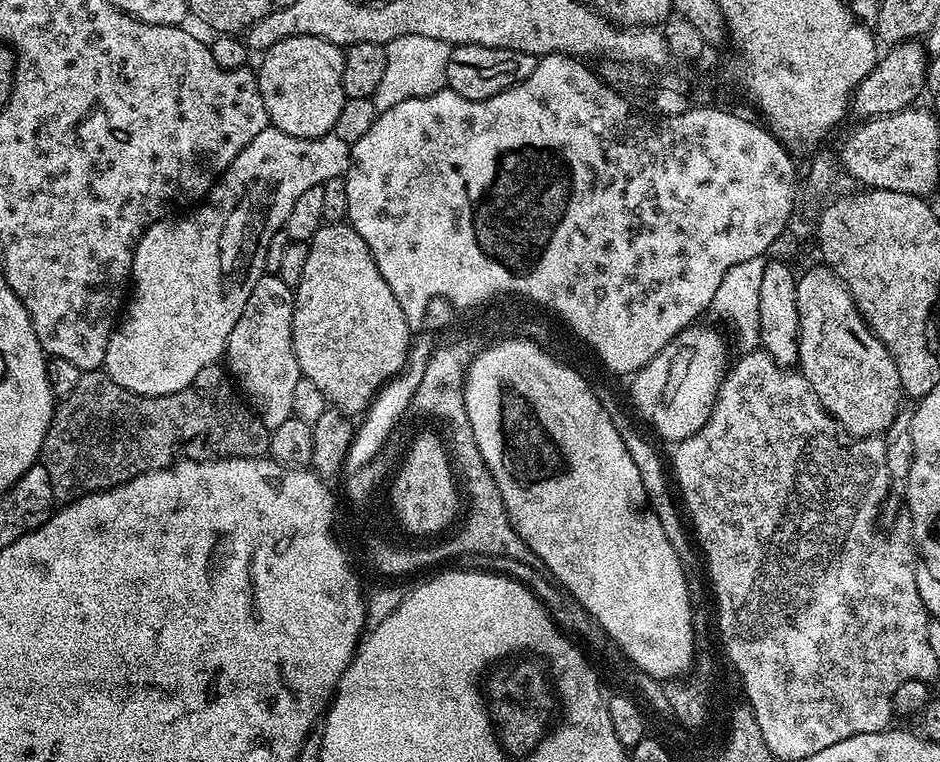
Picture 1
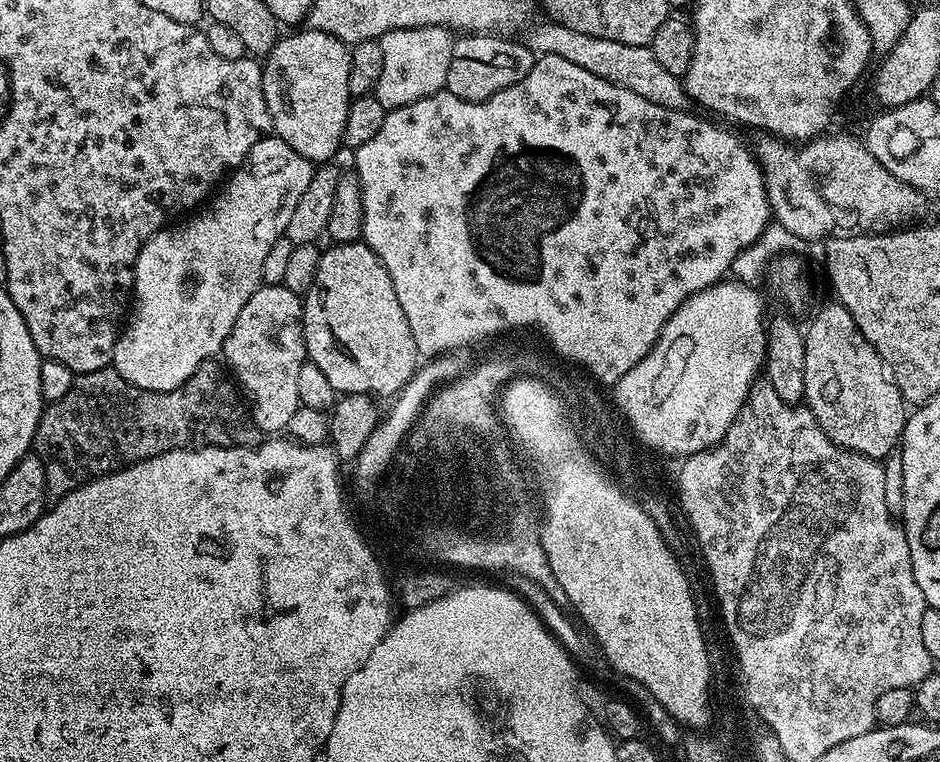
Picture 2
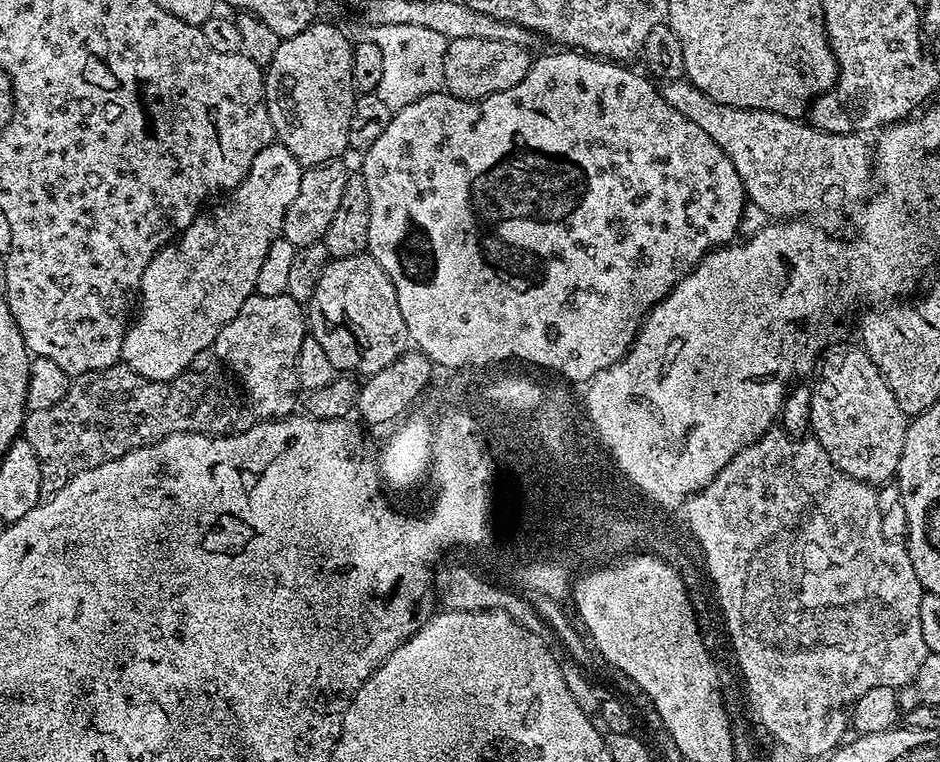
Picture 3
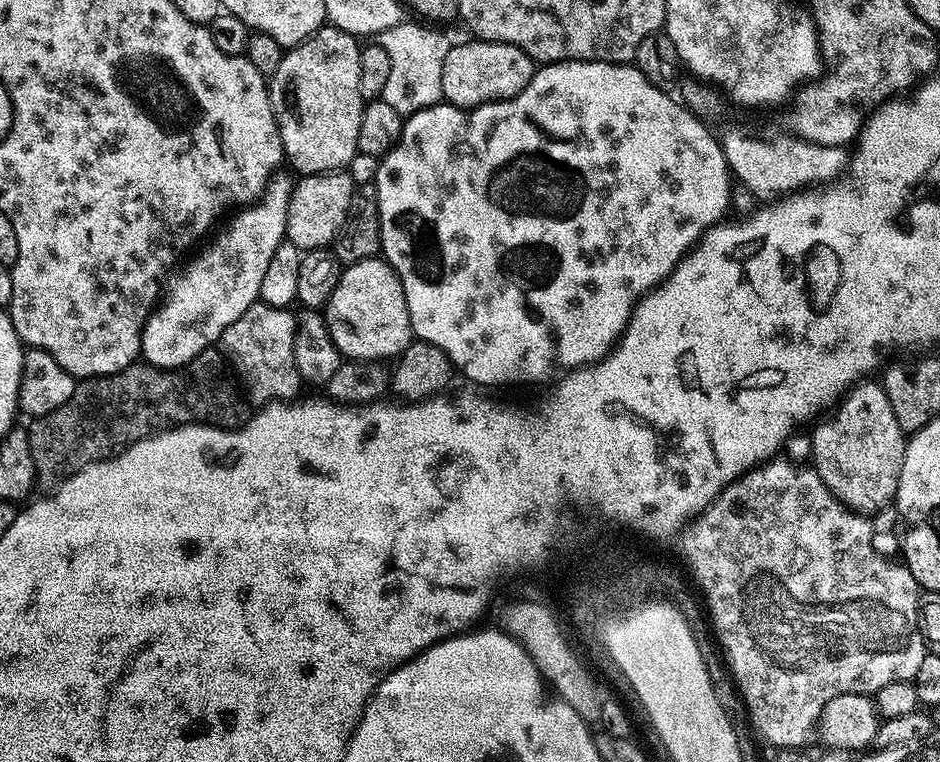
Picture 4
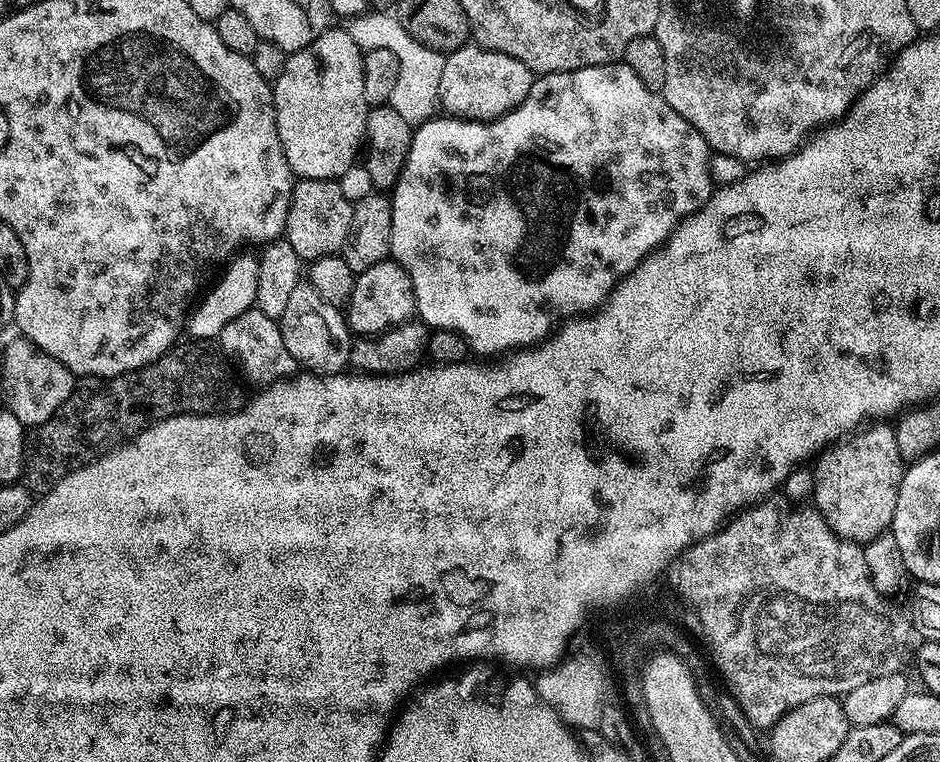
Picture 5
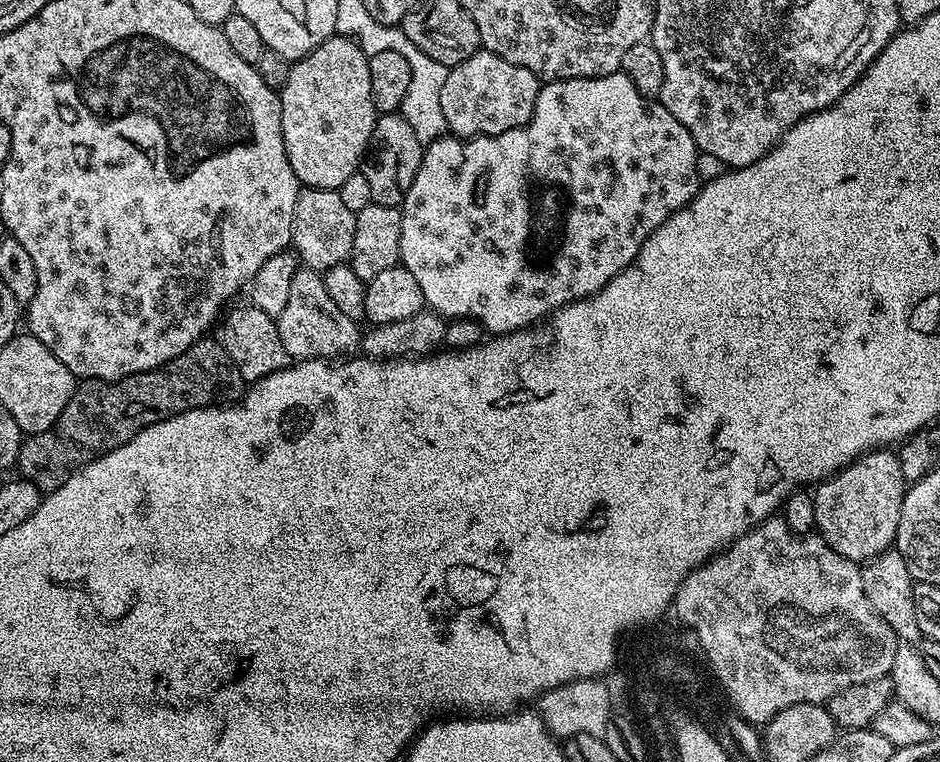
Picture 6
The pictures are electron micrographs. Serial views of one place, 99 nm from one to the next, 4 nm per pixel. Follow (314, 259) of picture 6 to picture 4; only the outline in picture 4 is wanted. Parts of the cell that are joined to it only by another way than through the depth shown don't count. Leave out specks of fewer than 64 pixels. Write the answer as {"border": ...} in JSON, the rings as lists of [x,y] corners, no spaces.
{"border":[[[351,171],[319,172],[313,176],[300,176],[292,185],[292,193],[283,213],[286,218],[286,240],[298,249],[311,250],[328,248],[344,229],[344,223],[350,210],[350,202],[356,194],[357,181],[352,181]]]}

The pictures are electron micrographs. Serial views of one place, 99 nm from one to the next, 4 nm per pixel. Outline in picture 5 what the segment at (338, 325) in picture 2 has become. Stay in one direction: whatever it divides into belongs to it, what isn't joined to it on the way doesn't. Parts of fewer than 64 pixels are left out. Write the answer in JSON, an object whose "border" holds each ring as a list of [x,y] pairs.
{"border":[[[389,258],[378,262],[378,266],[370,266],[370,270],[357,275],[354,290],[346,305],[346,319],[349,329],[357,337],[375,338],[391,332],[399,324],[409,323],[413,319],[415,310],[416,299],[410,274],[406,274],[404,267]]]}

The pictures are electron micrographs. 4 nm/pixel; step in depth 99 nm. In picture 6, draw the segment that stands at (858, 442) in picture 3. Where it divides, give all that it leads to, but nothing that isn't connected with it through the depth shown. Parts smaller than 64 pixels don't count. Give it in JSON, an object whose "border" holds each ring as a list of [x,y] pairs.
{"border":[[[892,450],[866,452],[836,475],[815,485],[812,498],[815,531],[847,560],[873,560],[896,543],[905,491],[906,481],[899,455]]]}

